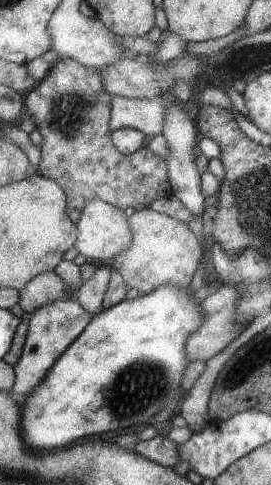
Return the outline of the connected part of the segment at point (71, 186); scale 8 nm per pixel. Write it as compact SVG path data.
M59 59L51 65L46 76L27 94L24 105L27 113L36 115L36 128L42 136L40 144L41 164L33 169L34 174L58 182L66 191L67 212L71 208L71 218L81 218L83 207L87 202L97 198L111 203L119 209L128 206L136 211L146 209L155 200L172 194L170 179L167 176L167 164L157 154L149 152L146 147L133 154L121 154L114 146L111 135L110 117L113 97L103 86L100 68L91 68L77 60Z

